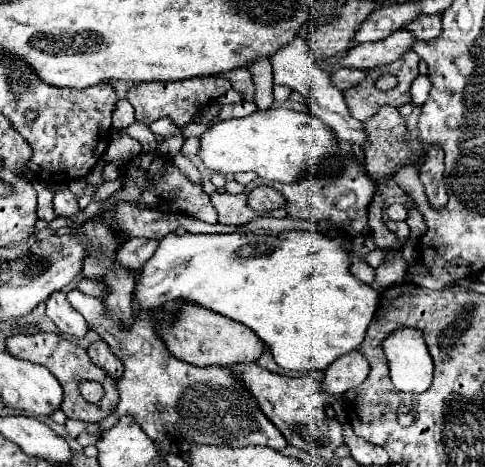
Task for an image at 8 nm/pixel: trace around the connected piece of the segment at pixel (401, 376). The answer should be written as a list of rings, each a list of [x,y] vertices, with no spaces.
[[[398,329],[384,339],[384,353],[396,389],[424,393],[432,383],[432,357],[418,329]]]

